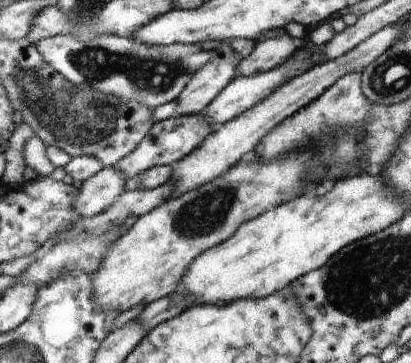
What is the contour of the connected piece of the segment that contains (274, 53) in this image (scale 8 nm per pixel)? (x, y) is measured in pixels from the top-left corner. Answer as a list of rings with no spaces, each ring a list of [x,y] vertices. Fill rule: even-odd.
[[[286,32],[274,38],[257,40],[255,46],[240,60],[234,78],[268,72],[289,59],[296,50],[298,49],[294,45],[294,38]]]

